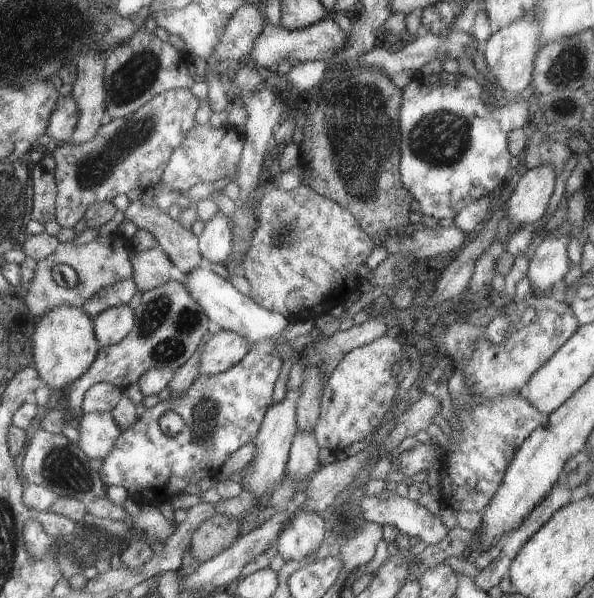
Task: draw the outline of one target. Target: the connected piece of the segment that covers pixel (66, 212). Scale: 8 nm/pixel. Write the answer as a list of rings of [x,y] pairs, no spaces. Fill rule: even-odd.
[[[172,89],[160,93],[142,109],[126,119],[114,119],[102,127],[102,131],[88,143],[74,147],[62,145],[52,155],[58,161],[58,211],[56,223],[60,227],[76,227],[84,221],[88,207],[98,203],[112,203],[114,197],[130,193],[132,189],[152,189],[162,181],[168,161],[196,127],[194,115],[200,107],[200,99],[190,89]]]

